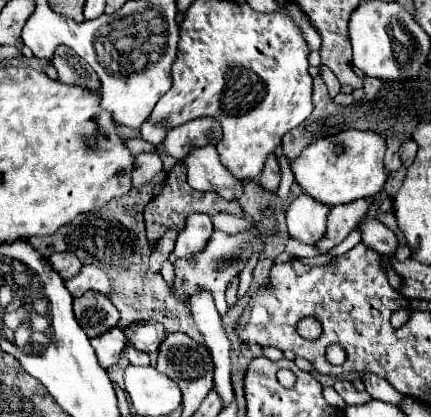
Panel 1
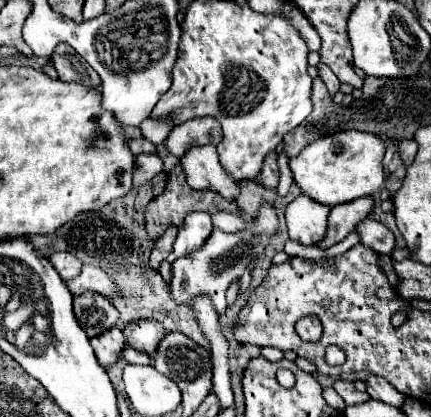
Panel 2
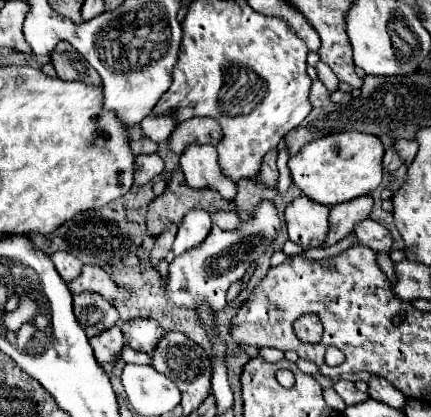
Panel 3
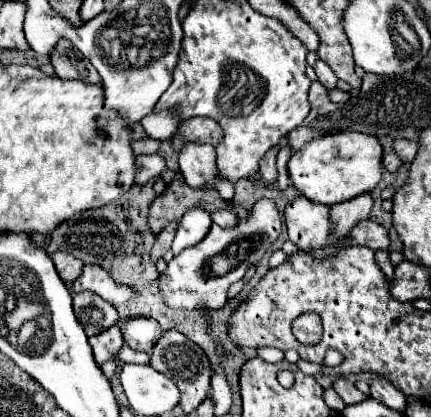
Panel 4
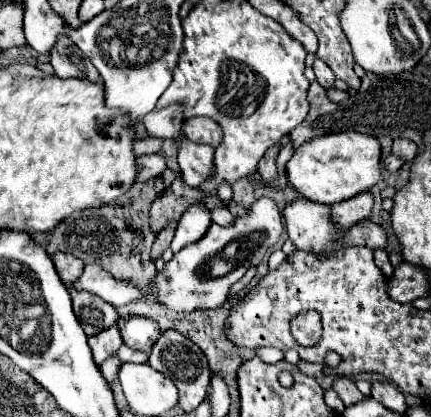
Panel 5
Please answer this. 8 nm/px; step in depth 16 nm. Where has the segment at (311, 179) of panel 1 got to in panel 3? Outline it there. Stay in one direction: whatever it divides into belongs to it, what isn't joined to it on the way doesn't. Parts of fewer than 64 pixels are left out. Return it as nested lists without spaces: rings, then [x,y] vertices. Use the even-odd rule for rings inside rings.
[[[338,132],[308,142],[298,154],[290,158],[288,168],[292,182],[304,196],[314,202],[334,206],[356,196],[372,194],[372,190],[378,188],[382,182],[382,156],[384,146],[376,136],[362,132]]]

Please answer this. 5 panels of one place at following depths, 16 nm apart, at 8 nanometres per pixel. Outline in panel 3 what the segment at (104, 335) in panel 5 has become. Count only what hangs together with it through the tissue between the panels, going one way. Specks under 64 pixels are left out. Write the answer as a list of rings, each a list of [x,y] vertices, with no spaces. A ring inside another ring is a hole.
[[[112,326],[108,332],[102,332],[100,336],[90,338],[90,346],[94,350],[98,364],[112,362],[112,360],[118,358],[120,348],[124,346],[124,336],[122,336],[118,326]]]

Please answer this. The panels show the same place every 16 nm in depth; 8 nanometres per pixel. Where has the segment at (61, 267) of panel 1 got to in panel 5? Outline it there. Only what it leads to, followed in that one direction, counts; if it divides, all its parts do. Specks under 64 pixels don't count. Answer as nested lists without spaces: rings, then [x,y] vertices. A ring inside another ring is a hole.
[[[56,252],[52,256],[52,260],[54,260],[54,266],[56,266],[56,272],[58,272],[60,280],[66,286],[72,286],[84,270],[84,262],[80,258],[74,258],[72,254],[66,254],[66,252]]]

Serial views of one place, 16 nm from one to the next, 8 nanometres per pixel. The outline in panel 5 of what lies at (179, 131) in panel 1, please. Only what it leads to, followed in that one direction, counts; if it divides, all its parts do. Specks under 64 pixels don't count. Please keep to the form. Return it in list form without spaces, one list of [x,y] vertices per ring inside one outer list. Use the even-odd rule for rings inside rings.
[[[188,118],[184,120],[182,130],[190,140],[196,140],[198,144],[208,144],[212,148],[218,148],[222,140],[222,128],[212,118]]]

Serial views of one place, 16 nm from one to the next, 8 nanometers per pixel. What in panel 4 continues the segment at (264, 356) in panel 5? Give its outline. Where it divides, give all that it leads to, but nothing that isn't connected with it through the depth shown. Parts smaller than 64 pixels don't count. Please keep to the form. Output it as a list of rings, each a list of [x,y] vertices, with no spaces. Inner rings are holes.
[[[258,348],[258,356],[266,362],[278,362],[284,358],[284,352],[278,348]]]

